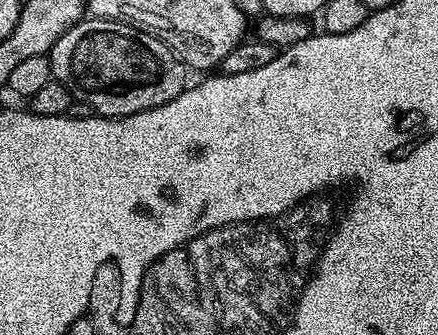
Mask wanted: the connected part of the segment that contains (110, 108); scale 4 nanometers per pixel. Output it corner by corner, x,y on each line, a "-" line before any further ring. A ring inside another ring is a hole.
84,17
51,45
49,57
52,79
65,84
76,103
92,106
104,118
157,108
177,97
189,82
188,71
162,40
113,19

